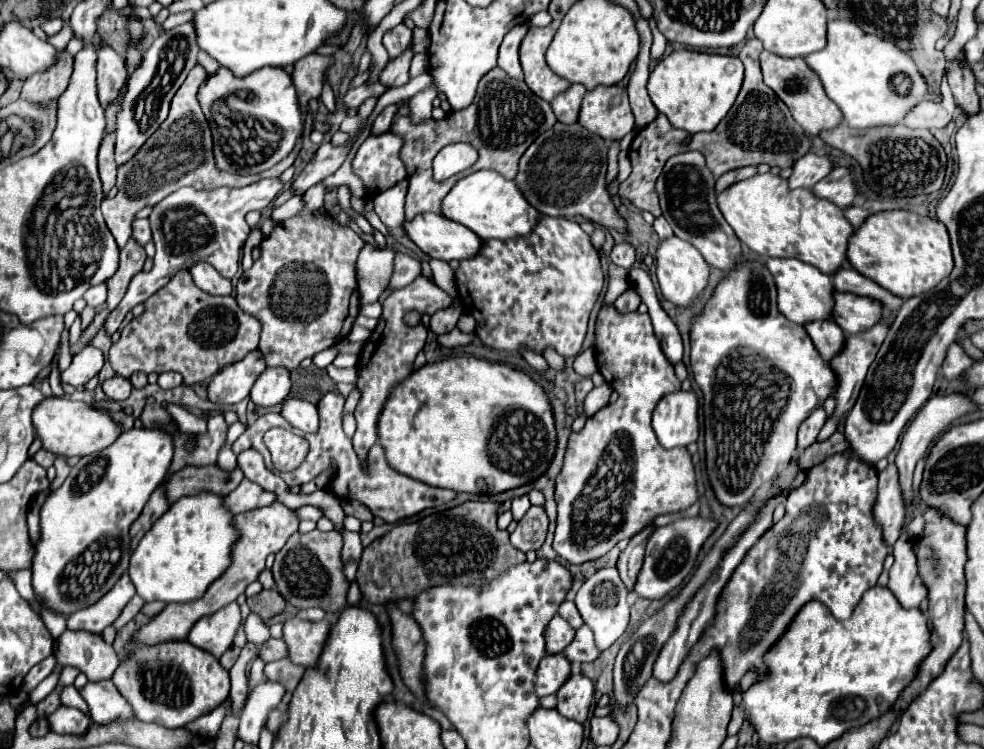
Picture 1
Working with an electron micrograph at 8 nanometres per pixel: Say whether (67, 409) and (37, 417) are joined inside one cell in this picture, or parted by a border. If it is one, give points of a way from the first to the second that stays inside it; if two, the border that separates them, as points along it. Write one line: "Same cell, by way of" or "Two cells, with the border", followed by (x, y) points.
Same cell, by way of (48, 424)

